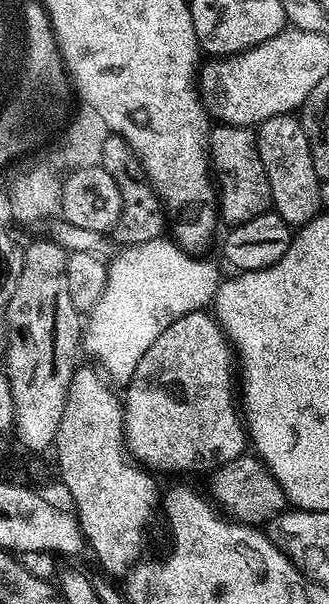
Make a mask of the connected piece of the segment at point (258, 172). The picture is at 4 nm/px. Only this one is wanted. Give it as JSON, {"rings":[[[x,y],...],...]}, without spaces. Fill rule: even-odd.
{"rings":[[[226,121],[215,126],[207,132],[207,154],[217,188],[217,215],[227,225],[244,223],[264,214],[271,207],[269,177],[265,173],[265,165],[261,165],[259,147],[255,143],[256,132]]]}

